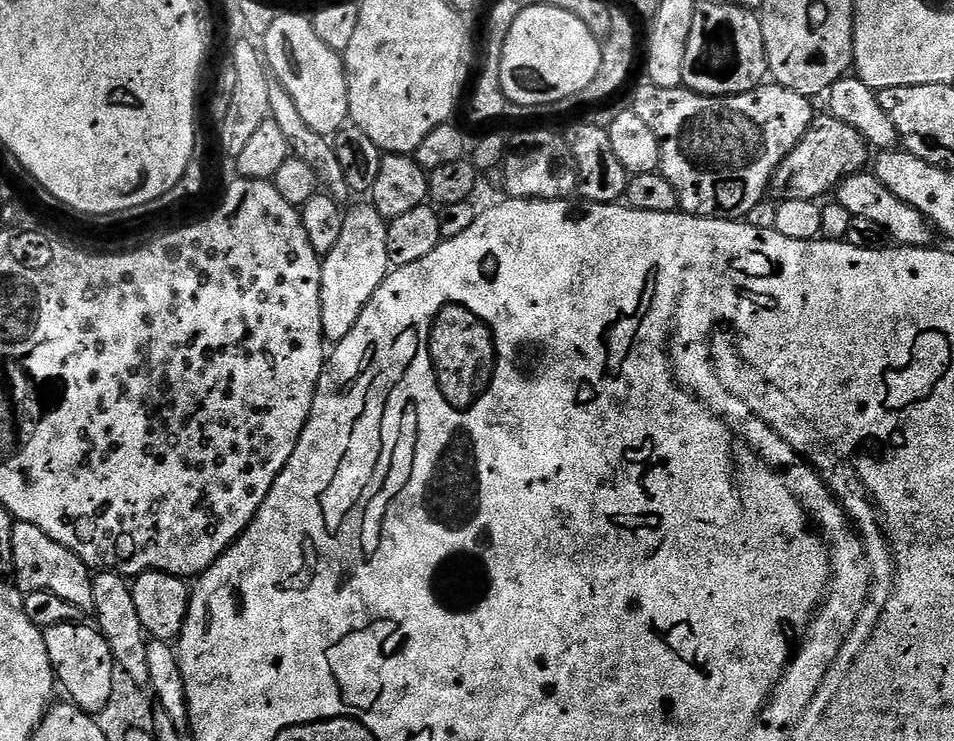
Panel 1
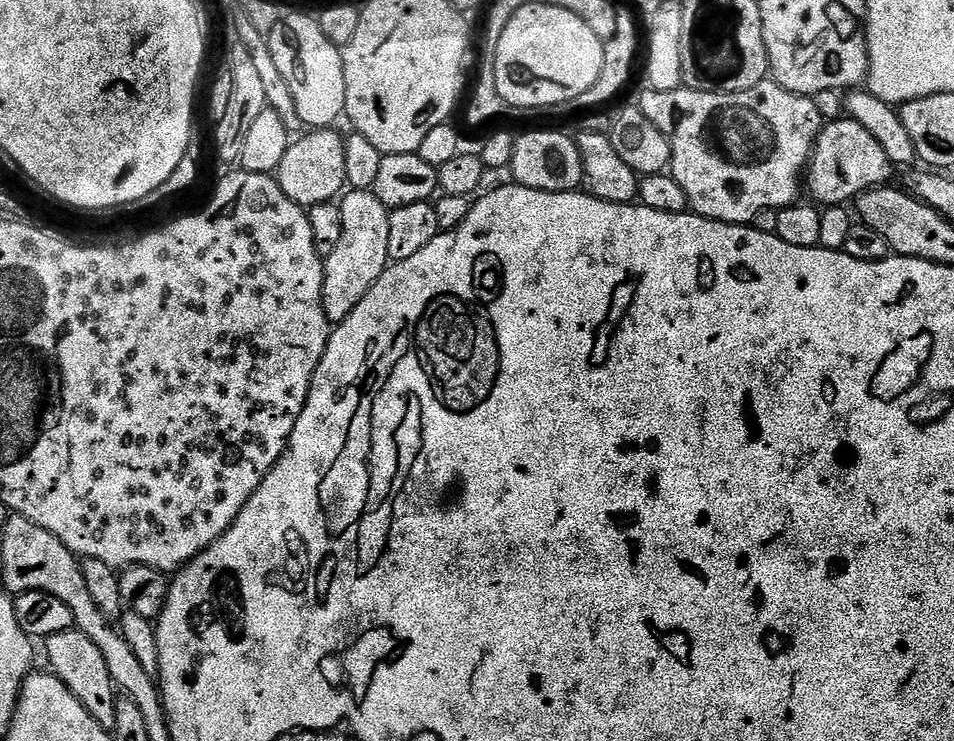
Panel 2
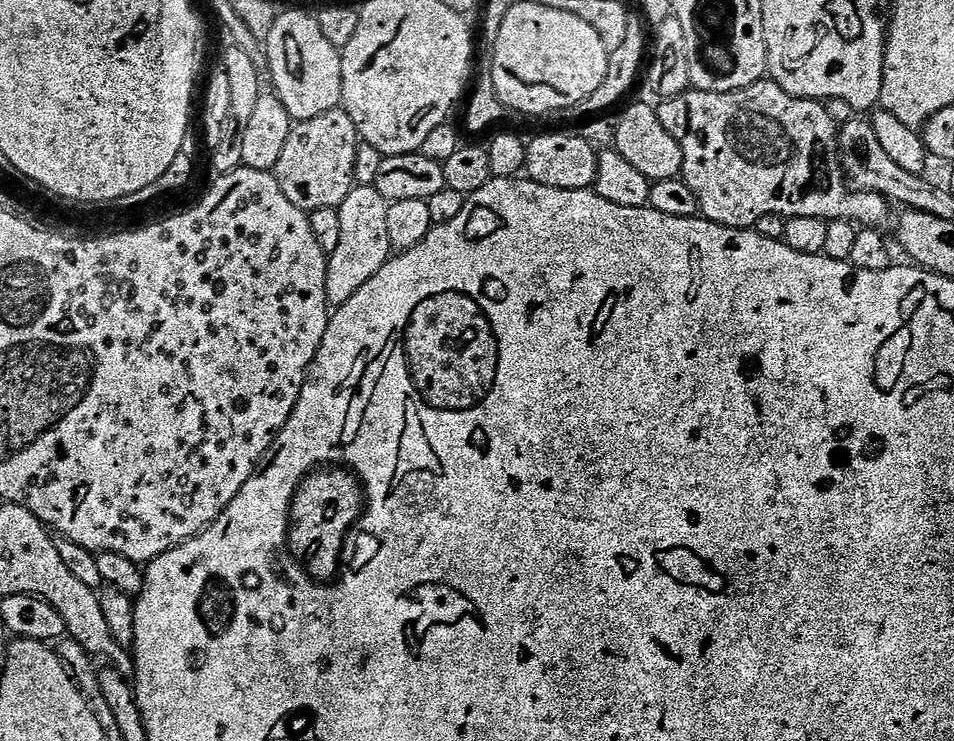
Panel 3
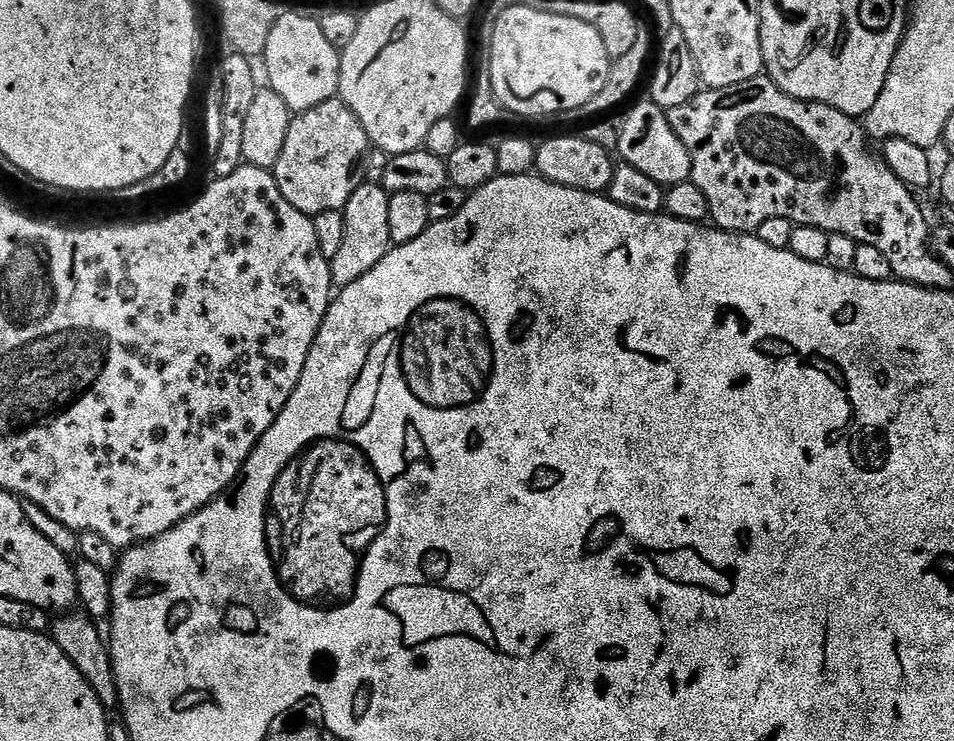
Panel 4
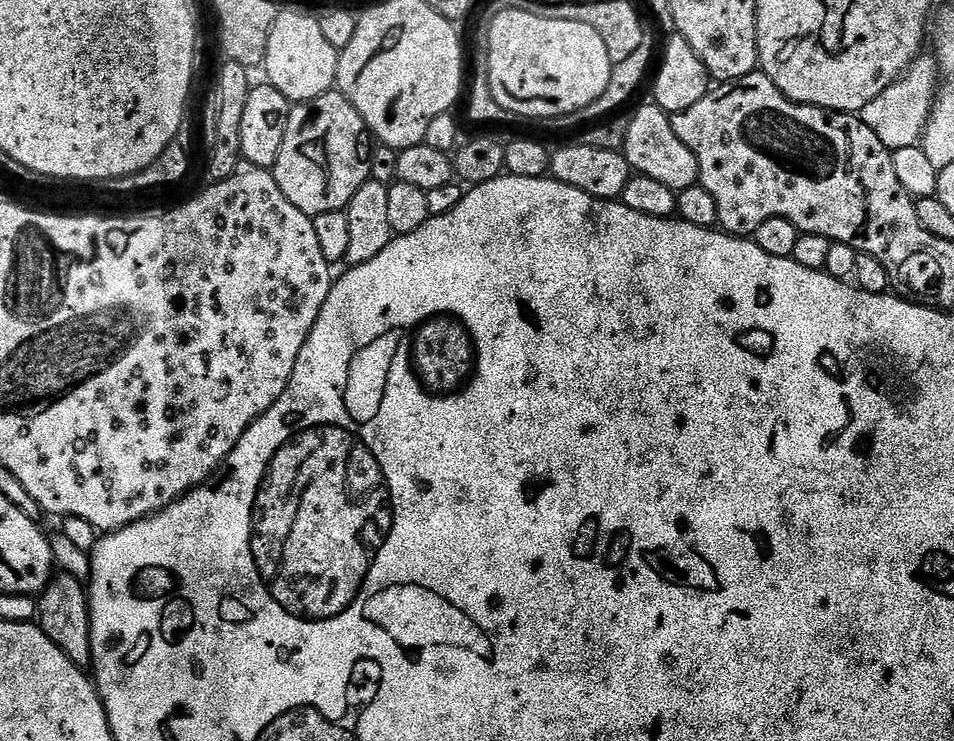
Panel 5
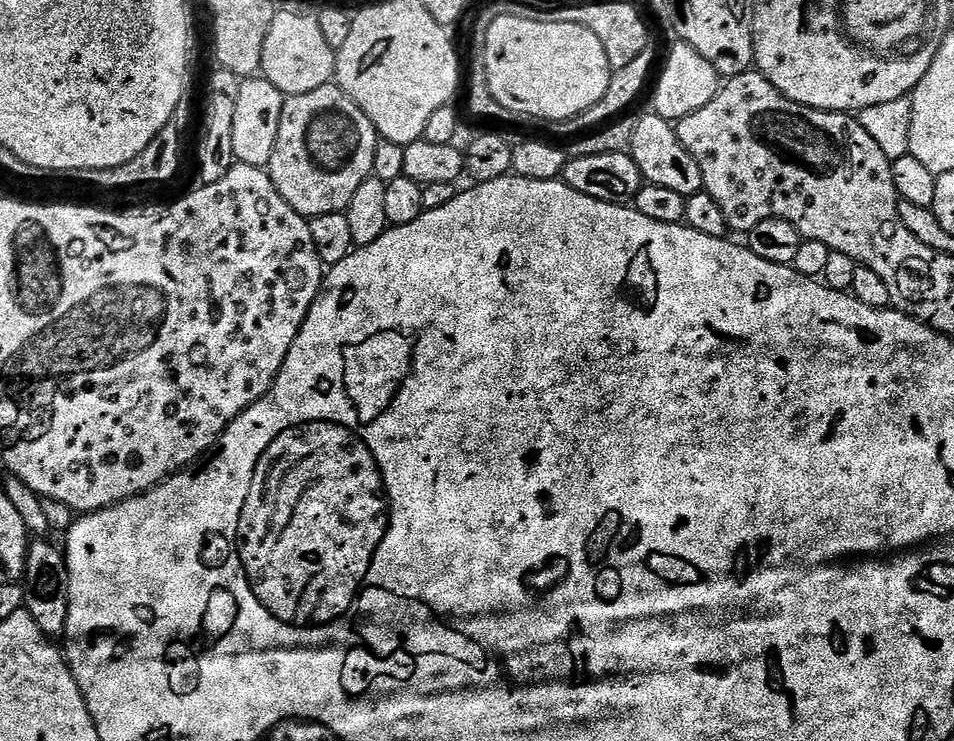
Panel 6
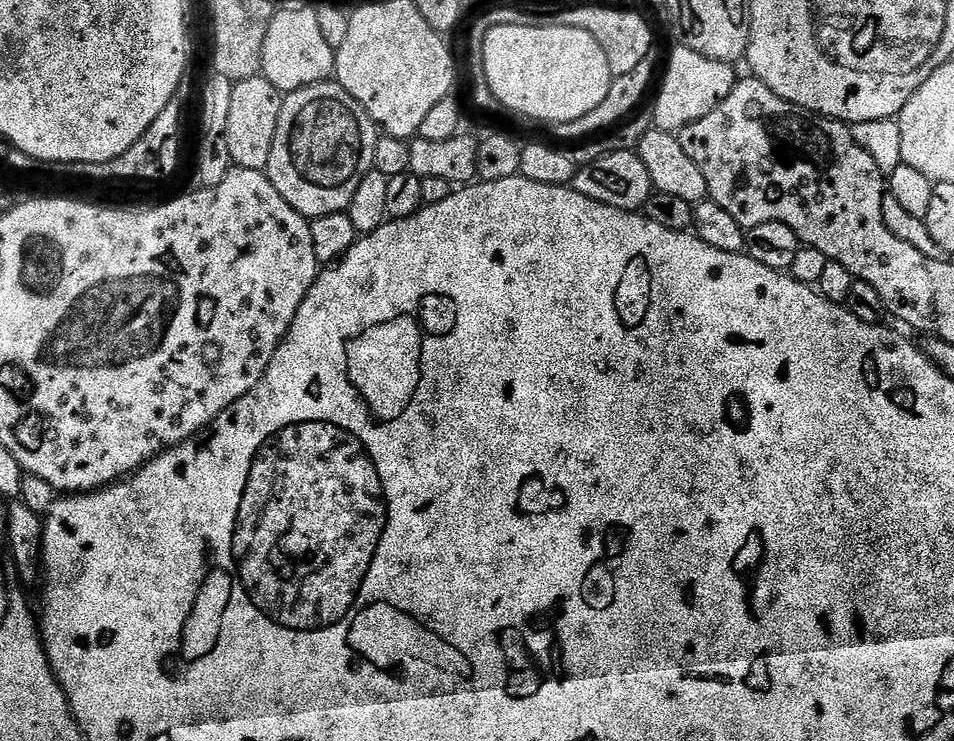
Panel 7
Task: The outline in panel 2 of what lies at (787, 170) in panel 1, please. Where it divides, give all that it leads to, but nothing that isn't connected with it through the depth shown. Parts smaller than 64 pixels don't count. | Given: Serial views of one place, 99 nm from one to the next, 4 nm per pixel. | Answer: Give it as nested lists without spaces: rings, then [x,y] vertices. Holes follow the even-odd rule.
[[[843,119],[821,127],[816,144],[812,147],[812,156],[808,159],[806,192],[824,208],[839,208],[872,188],[885,187],[894,172],[890,158],[886,158],[886,150],[882,150],[874,134],[870,134],[870,130],[856,120]]]

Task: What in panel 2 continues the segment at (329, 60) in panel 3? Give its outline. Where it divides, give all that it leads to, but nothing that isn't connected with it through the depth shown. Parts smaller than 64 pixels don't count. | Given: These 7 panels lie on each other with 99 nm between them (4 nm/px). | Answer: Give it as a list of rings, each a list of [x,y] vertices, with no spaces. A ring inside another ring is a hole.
[[[289,11],[267,36],[270,54],[274,54],[274,62],[282,78],[286,78],[286,86],[290,86],[290,94],[294,94],[294,106],[298,106],[298,114],[305,126],[312,130],[332,128],[336,119],[344,116],[346,106],[346,74],[341,49],[336,48],[322,34],[319,19],[303,16],[300,12]]]

